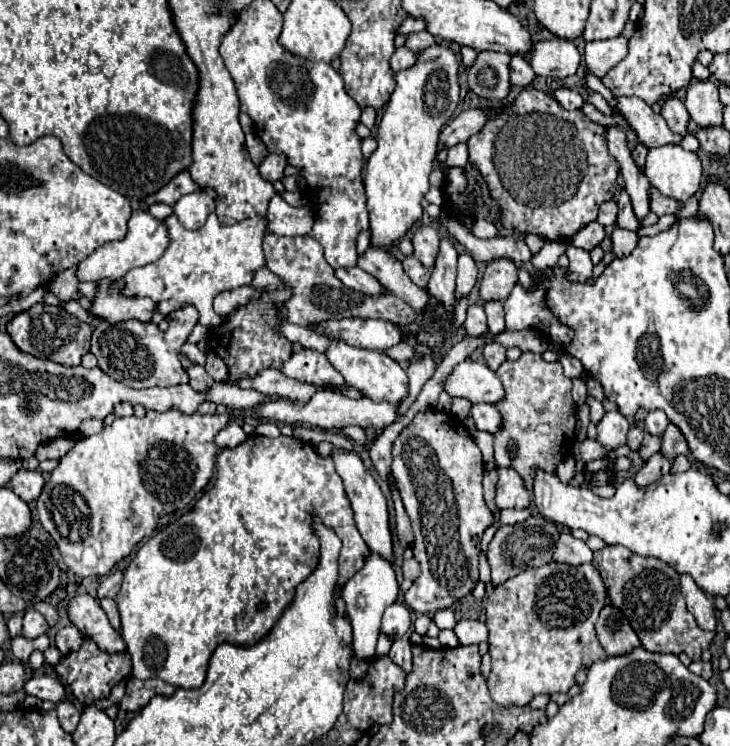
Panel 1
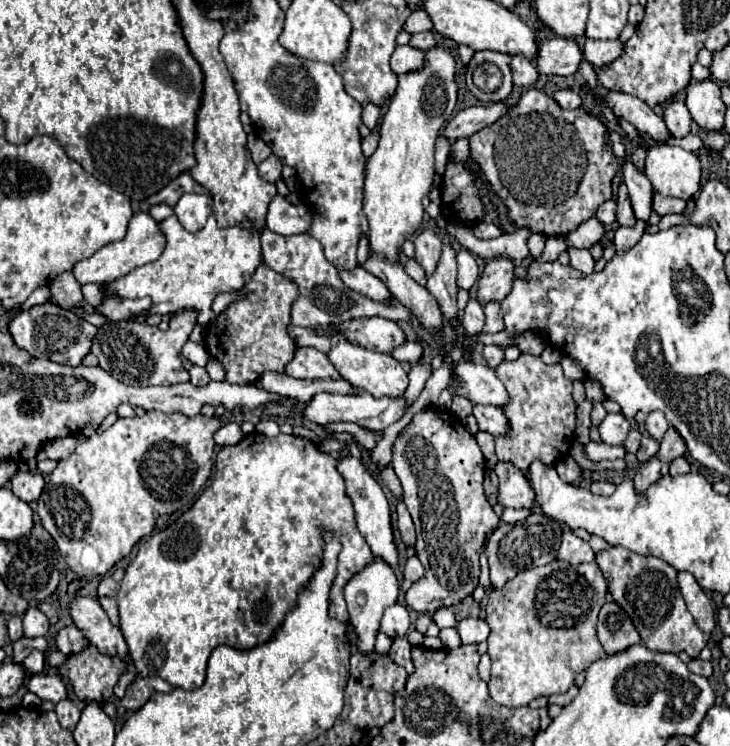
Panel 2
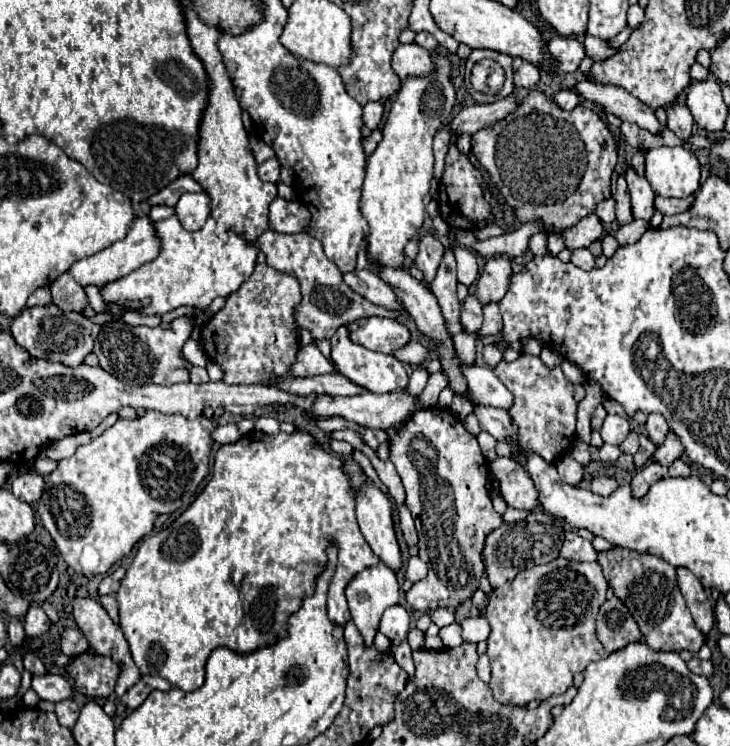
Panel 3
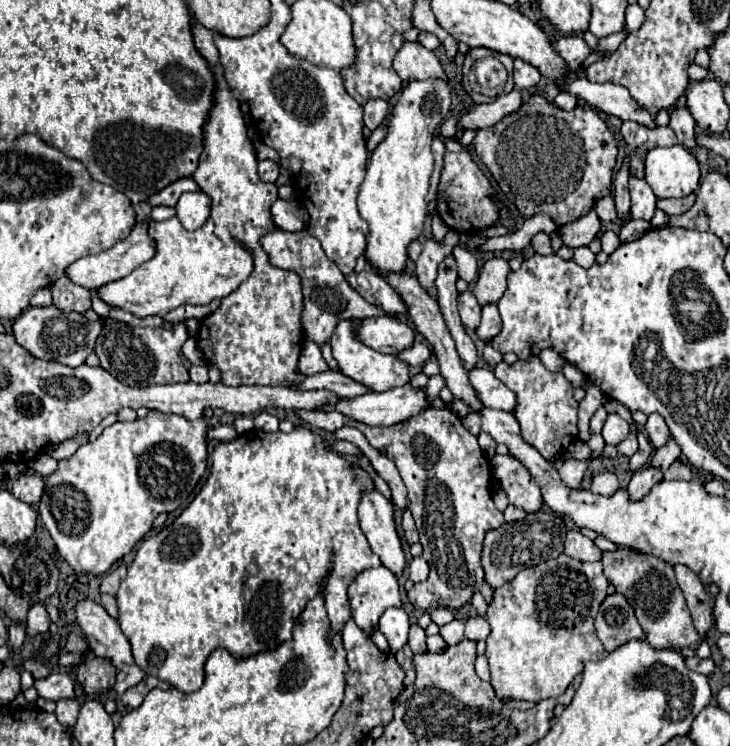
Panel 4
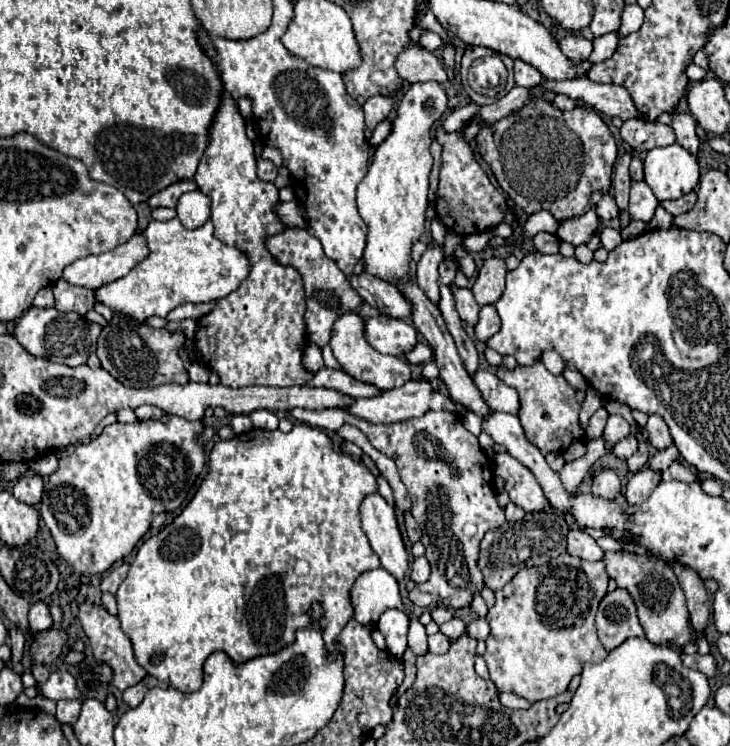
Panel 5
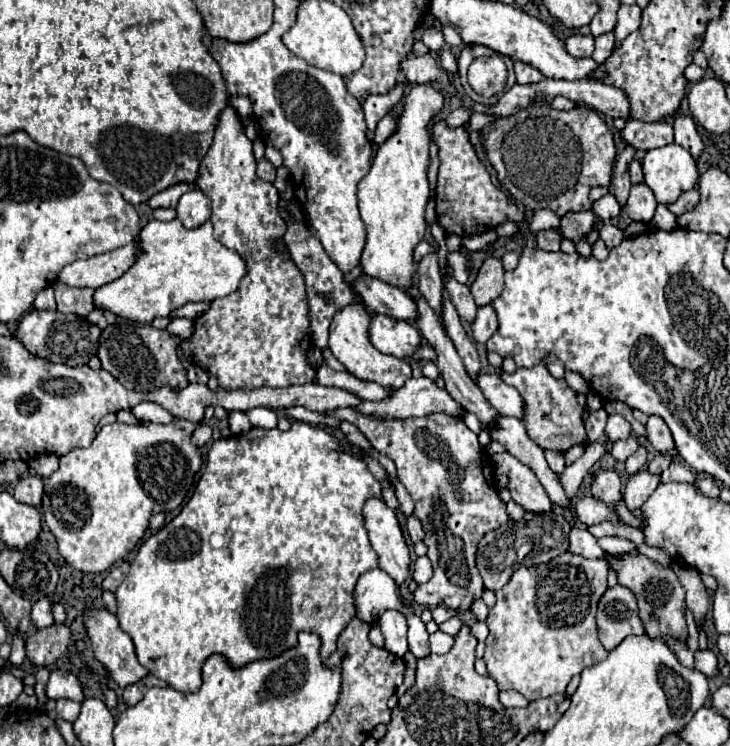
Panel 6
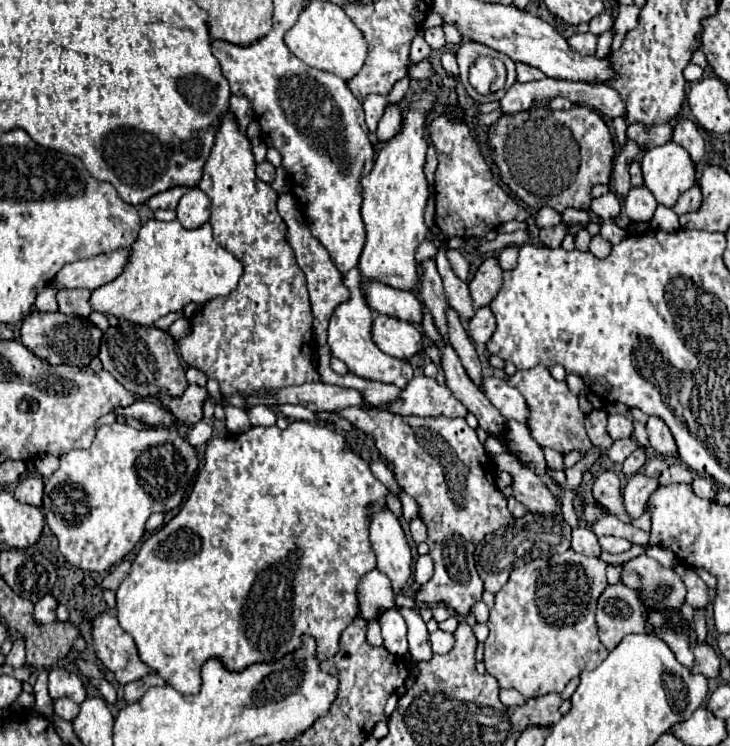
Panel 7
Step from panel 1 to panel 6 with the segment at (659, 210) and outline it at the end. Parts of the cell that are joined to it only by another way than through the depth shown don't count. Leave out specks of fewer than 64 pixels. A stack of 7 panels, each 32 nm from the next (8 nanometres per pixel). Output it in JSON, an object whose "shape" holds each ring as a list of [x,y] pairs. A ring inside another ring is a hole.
{"shape":[[[692,188],[692,190],[684,192],[684,194],[676,200],[676,204],[670,204],[668,210],[672,210],[676,216],[680,216],[680,214],[684,214],[684,212],[694,210],[696,204],[698,204],[698,200],[700,200],[700,194],[698,194],[696,188]]]}

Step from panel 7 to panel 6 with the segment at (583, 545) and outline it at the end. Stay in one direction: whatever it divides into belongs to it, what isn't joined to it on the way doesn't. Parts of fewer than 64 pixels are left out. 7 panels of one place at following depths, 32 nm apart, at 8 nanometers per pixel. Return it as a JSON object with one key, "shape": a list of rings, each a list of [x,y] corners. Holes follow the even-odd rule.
{"shape":[[[572,528],[570,532],[570,552],[576,552],[584,558],[602,558],[604,552],[598,546],[596,538],[588,532],[588,528]]]}

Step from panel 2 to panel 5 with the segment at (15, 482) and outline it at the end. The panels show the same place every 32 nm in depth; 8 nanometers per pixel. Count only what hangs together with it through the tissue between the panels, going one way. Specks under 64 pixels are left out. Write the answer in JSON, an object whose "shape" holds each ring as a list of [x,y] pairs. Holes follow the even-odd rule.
{"shape":[[[28,474],[22,476],[20,480],[16,480],[12,494],[16,500],[30,504],[30,506],[38,506],[40,498],[42,498],[42,478],[38,474]]]}

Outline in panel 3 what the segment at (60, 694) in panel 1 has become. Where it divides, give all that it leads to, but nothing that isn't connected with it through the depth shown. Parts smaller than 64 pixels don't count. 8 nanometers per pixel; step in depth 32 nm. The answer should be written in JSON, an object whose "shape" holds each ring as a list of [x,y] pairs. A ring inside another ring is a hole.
{"shape":[[[46,674],[46,676],[34,676],[32,688],[42,700],[60,702],[66,698],[72,698],[72,684],[64,674]]]}

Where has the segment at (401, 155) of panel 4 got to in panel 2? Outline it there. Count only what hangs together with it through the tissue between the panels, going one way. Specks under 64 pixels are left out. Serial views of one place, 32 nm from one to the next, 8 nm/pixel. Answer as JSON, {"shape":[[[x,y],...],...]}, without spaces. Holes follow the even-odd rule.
{"shape":[[[442,46],[436,48],[426,52],[426,66],[420,72],[398,78],[398,90],[380,126],[378,148],[366,162],[364,214],[370,224],[370,252],[382,252],[392,264],[400,262],[402,244],[422,224],[422,198],[430,192],[434,176],[434,142],[456,106],[454,56],[450,50],[442,50]]]}

